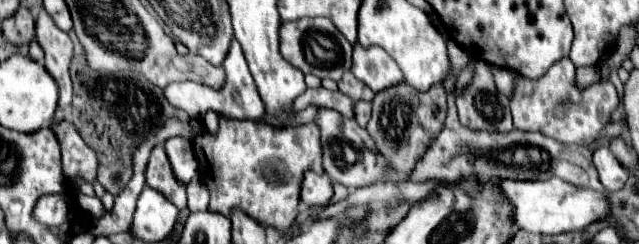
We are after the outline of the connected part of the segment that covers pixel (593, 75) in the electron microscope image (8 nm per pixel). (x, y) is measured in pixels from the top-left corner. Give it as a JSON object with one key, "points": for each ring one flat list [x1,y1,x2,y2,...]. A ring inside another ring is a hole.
{"points":[[593,65,593,67,579,67,577,69,577,83,579,85,589,85,593,81,597,81,601,75,599,75,599,69]]}

